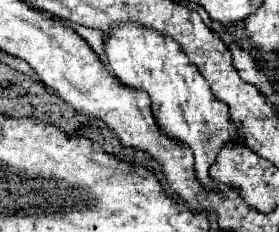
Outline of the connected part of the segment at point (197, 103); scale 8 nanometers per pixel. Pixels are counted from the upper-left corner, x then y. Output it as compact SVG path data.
M120 24L108 32L104 44L106 62L112 74L132 90L146 90L152 100L152 114L164 136L188 144L196 158L196 178L206 190L216 190L210 178L210 156L216 156L228 142L238 142L238 132L228 116L228 106L216 100L206 78L186 58L182 48L168 36L138 24Z

